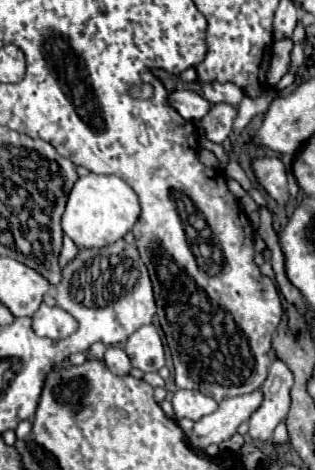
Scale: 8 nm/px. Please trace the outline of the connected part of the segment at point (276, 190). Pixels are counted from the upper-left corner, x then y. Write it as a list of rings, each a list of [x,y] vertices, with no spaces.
[[[263,157],[253,163],[255,175],[259,183],[265,187],[265,191],[279,203],[285,205],[289,199],[287,191],[287,173],[285,165],[277,157]]]

